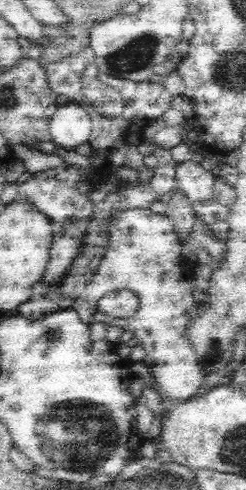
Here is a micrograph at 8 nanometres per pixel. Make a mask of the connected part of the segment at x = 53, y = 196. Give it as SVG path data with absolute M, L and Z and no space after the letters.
M66 164L36 173L19 186L20 196L18 198L30 201L34 207L40 209L40 213L48 216L52 223L52 234L63 229L63 226L70 221L78 221L83 225L84 220L90 216L93 202L88 198L92 188L86 195L76 192L80 174L79 166Z

